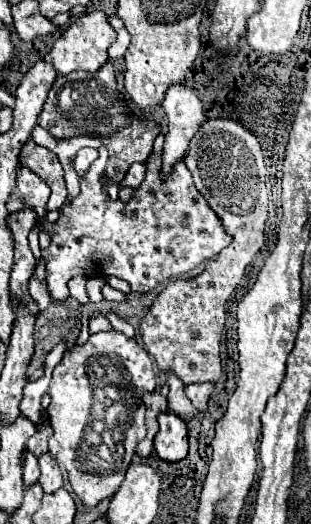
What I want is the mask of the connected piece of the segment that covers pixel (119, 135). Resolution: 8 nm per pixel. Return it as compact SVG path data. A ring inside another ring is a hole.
M106 63L96 73L74 71L70 75L58 75L38 117L38 125L56 139L70 139L76 135L98 137L110 151L106 177L114 179L116 183L124 179L132 163L144 163L148 159L154 139L160 133L160 125L156 121L142 121L132 115L118 91L116 69L112 63Z

